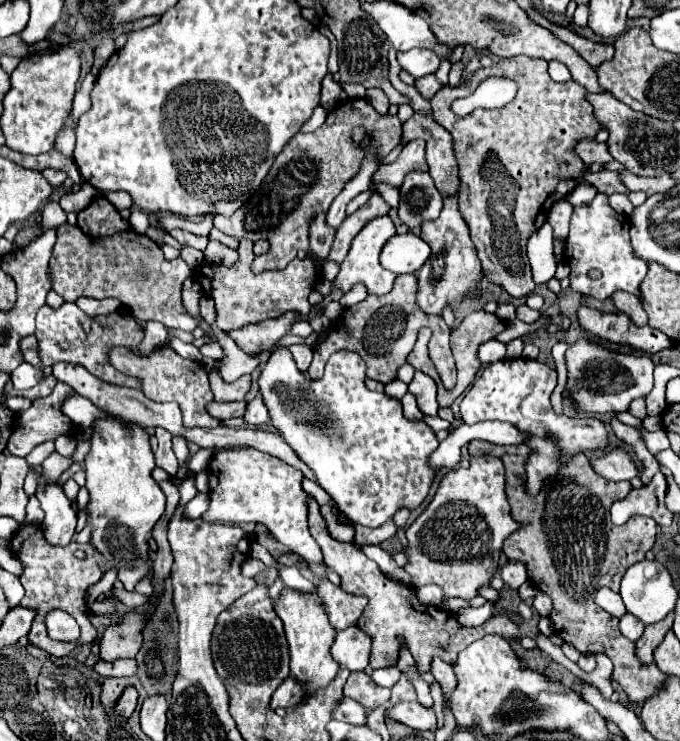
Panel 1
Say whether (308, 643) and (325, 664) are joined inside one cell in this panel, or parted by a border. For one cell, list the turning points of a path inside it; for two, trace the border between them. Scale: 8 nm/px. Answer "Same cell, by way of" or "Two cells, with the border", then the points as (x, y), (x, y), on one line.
Same cell, by way of (310, 664), (321, 672)

